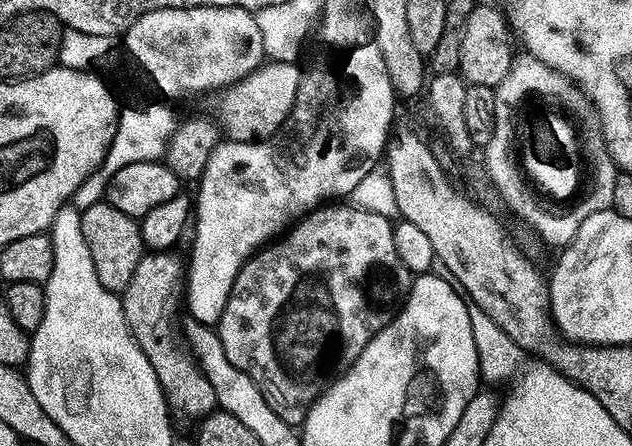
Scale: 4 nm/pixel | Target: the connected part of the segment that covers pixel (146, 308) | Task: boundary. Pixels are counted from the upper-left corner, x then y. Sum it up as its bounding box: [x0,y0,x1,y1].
[120,250,218,421]

